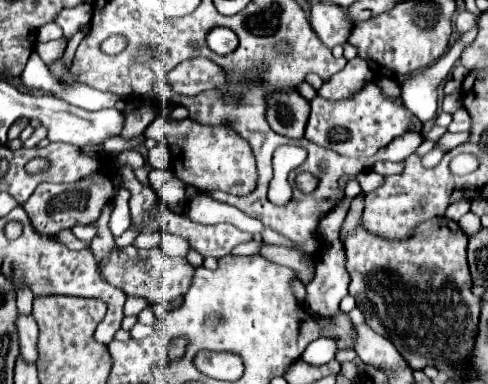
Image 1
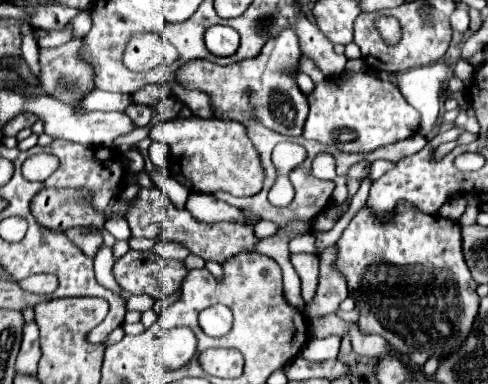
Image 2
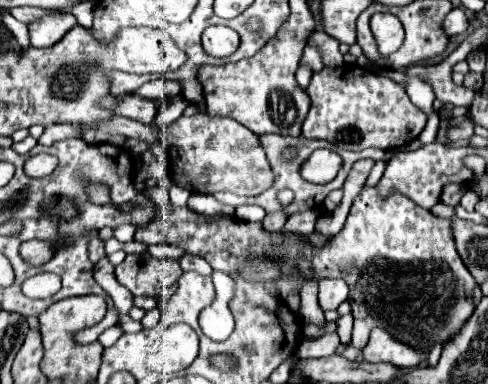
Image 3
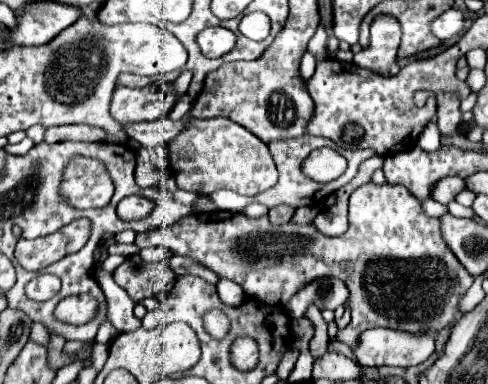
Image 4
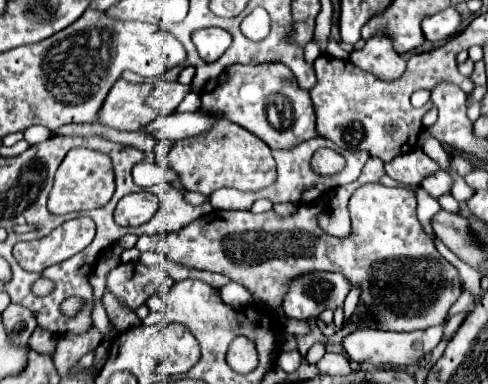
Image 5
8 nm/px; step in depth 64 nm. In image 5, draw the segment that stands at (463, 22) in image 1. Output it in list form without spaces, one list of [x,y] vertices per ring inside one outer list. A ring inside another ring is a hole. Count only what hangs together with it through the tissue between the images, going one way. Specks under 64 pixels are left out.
[[[446,8],[422,22],[422,30],[426,40],[438,42],[438,40],[448,40],[452,38],[462,24],[460,14],[454,8]]]

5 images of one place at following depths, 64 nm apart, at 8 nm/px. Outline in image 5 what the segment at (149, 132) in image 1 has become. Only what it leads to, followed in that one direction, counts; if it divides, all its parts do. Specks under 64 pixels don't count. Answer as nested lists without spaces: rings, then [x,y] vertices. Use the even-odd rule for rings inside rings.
[[[220,118],[220,124],[204,136],[190,136],[188,140],[174,142],[170,150],[170,168],[180,176],[184,190],[194,190],[204,196],[224,186],[256,192],[276,180],[276,162],[268,144],[226,118]]]

